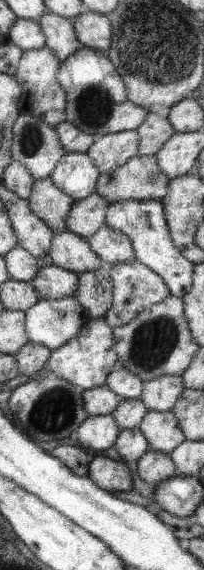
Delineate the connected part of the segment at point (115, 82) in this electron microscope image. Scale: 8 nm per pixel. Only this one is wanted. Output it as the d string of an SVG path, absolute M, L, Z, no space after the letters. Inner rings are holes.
M79 48L60 62L57 73L57 81L65 94L65 122L71 123L79 131L95 138L113 134L119 131L134 131L145 120L148 111L145 107L135 106L126 98L126 89L123 80L117 75L113 64L99 51L95 49Z

